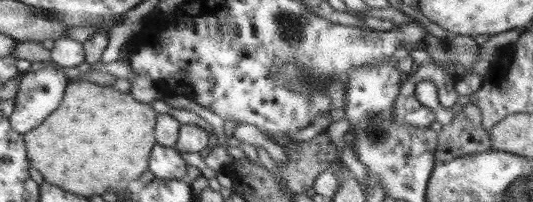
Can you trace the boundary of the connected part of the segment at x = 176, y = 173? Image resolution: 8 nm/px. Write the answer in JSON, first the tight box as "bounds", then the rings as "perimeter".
{"bounds":[148,143,187,180],"perimeter":[[[155,143],[149,156],[148,170],[155,178],[166,180],[186,179],[187,162],[174,147]]]}

